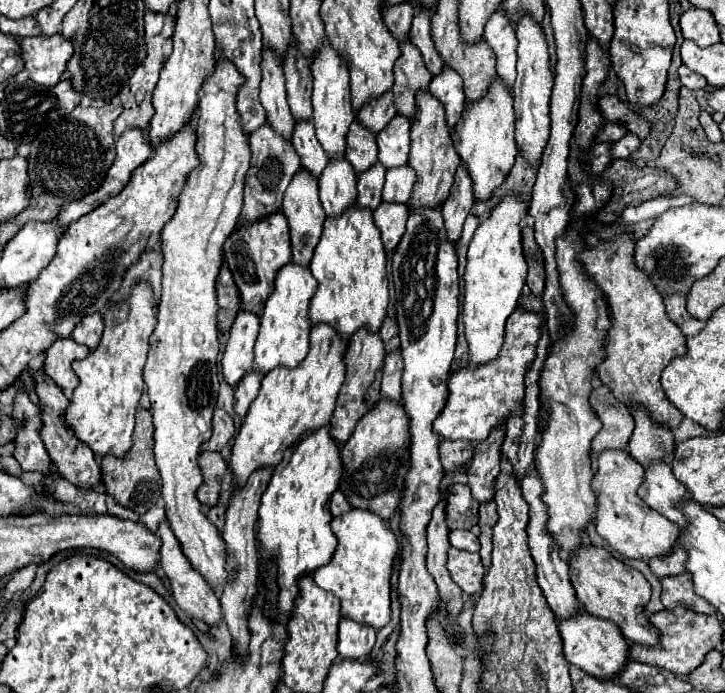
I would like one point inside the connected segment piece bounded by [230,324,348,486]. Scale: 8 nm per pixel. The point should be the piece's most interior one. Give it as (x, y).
(291, 401)

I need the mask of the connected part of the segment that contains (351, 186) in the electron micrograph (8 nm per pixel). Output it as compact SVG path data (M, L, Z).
M346 158L328 162L320 174L320 202L326 216L338 216L356 202L356 172Z

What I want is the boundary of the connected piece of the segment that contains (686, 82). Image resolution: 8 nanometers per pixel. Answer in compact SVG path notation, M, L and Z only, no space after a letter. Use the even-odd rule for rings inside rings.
M684 64L678 68L678 76L680 76L682 86L686 86L686 88L690 88L690 90L700 90L700 88L706 88L706 84L708 84L700 74L692 72L692 70L686 68Z

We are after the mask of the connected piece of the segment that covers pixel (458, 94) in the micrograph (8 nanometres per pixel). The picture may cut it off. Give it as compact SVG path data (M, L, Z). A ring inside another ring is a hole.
M444 66L444 70L432 78L430 92L444 104L448 126L454 128L462 110L464 110L464 80L458 78L456 70Z

